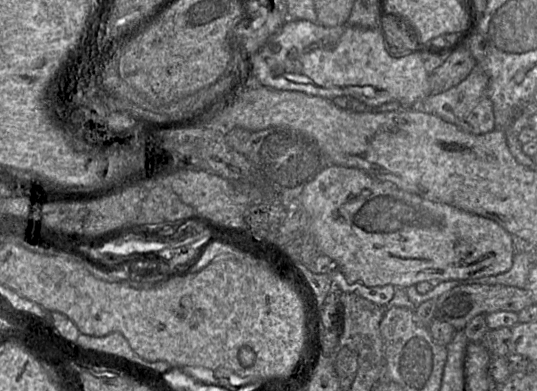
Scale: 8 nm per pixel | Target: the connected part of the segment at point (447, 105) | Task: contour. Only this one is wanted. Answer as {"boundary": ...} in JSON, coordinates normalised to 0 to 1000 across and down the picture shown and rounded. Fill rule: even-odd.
{"boundary":[[[890,164],[855,215],[827,235],[797,243],[777,274],[881,345],[905,343],[922,330],[918,266],[909,246],[909,197],[898,176],[890,174]]]}

